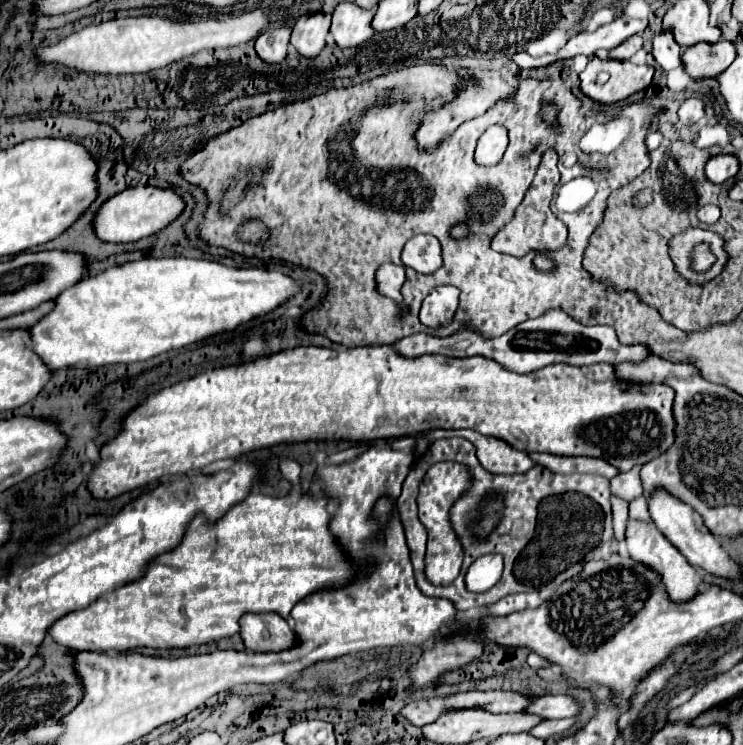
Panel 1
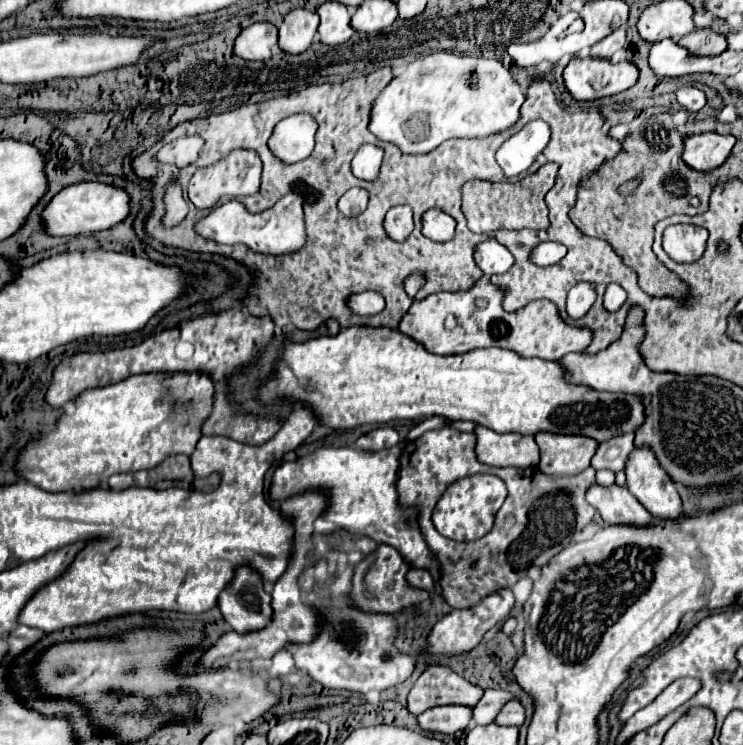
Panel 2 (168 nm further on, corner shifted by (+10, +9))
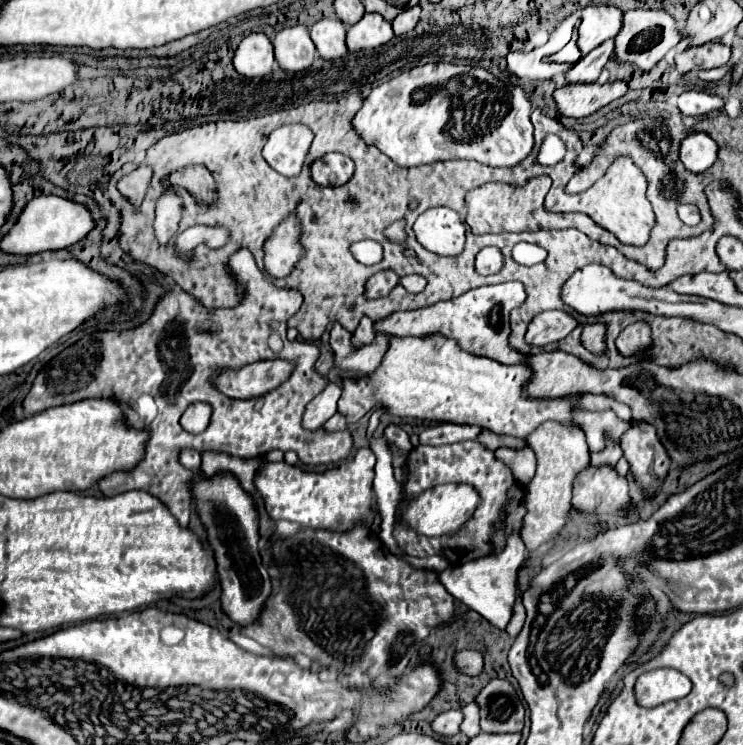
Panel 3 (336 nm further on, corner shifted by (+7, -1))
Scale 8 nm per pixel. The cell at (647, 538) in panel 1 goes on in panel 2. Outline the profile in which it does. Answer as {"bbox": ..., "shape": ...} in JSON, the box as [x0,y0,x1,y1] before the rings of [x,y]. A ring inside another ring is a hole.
{"bbox":[586,484,654,528],"shape":[[[594,484],[594,488],[590,488],[586,496],[590,504],[594,504],[594,508],[602,514],[604,522],[610,526],[622,524],[648,528],[654,522],[650,512],[646,512],[646,508],[628,492],[628,488],[620,488],[616,484],[610,488],[602,488]]]}

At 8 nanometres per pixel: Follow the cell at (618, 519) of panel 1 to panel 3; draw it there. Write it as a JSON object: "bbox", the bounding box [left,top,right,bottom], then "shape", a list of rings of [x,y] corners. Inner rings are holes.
{"bbox":[591,436,623,466],"shape":[[[609,436],[605,438],[605,448],[601,452],[591,452],[591,464],[597,466],[601,462],[609,462],[611,466],[617,464],[617,460],[623,456],[623,450],[619,446],[619,442],[611,440]]]}

